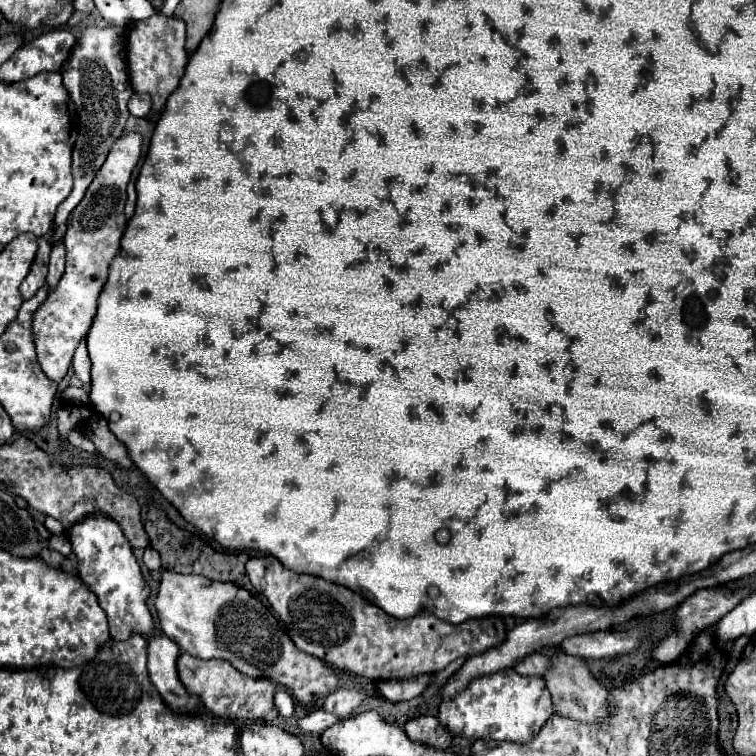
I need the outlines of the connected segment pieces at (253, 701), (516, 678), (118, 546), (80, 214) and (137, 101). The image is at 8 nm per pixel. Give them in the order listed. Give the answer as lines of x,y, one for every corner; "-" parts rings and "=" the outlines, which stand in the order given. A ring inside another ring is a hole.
182,653
178,659
178,677
186,687
186,691
196,695
200,703
214,715
246,719
246,721
264,721
264,723
272,723
278,717
278,711
272,701
276,693
276,683
264,677
252,679
248,675
242,675
228,661
222,659
204,661
188,653
=
514,669
496,671
494,675
484,675
472,679
466,689
450,699
440,701
438,719
454,735
486,739
486,741
516,741
526,743
536,737
542,725
552,717
552,697
546,689
544,679
530,679
530,675
520,675
=
90,515
90,519
82,519
68,531
68,539
78,557
78,573
82,581
96,593
100,607
108,615
110,635
112,639
128,639
132,633
150,635
152,633
152,615
146,607
146,599
150,589
142,579
140,565
132,553
128,539
122,535
122,529
106,515
=
122,135
112,147
110,153
90,183
84,199
72,211
68,221
68,231
64,235
66,247
66,273
62,275
58,287
46,297
34,315
34,337
36,353
42,371
56,383
60,383
72,363
74,349
78,341
88,333
94,315
98,295
108,279
108,267
112,257
120,249
120,239
126,227
124,221
124,203
126,203
126,185
130,181
132,169
140,159
142,137
140,135
=
134,93
130,97
130,103
128,103
130,115
134,115
134,117
146,117
146,113
150,113
150,107
152,107
150,95
138,95
138,93

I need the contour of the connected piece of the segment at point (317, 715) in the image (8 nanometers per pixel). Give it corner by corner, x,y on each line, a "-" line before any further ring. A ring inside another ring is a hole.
320,707
320,709
316,709
314,713
310,713
310,715
306,715
304,719
300,719
298,725
300,725
300,729
302,729
304,733
320,735
324,729
328,729
328,727
334,725
336,721
340,721
336,715
330,715
328,711
322,711
322,707

